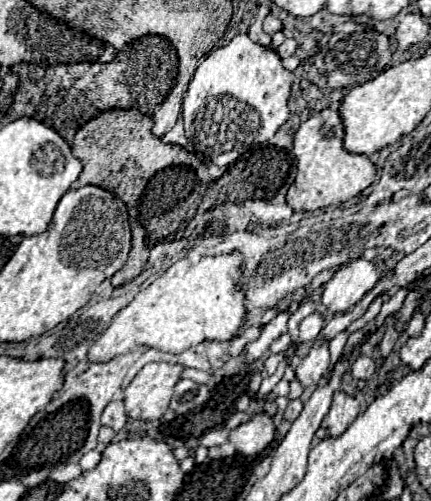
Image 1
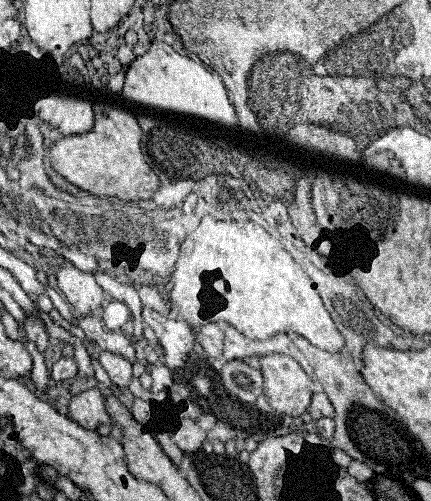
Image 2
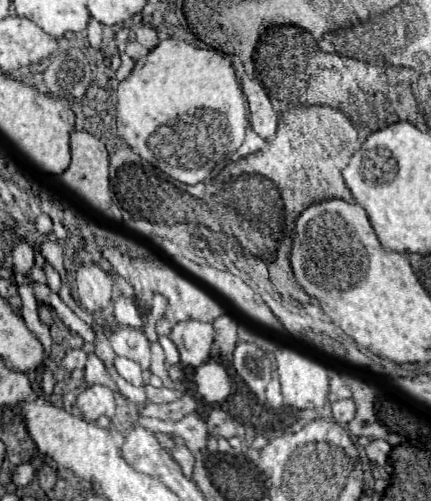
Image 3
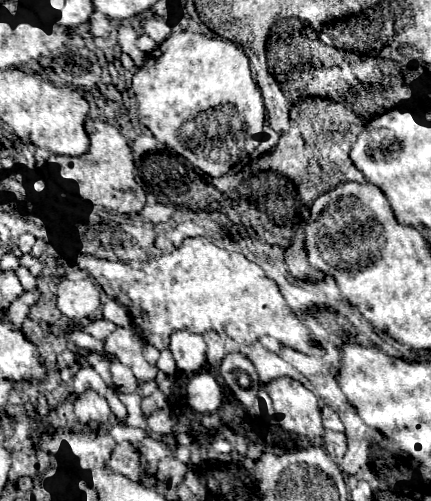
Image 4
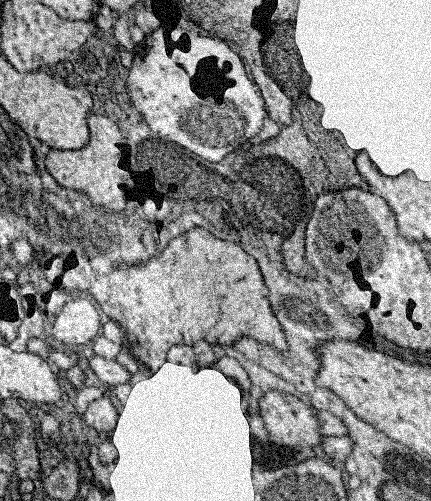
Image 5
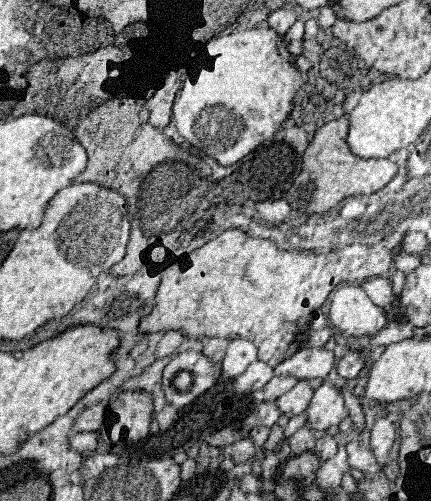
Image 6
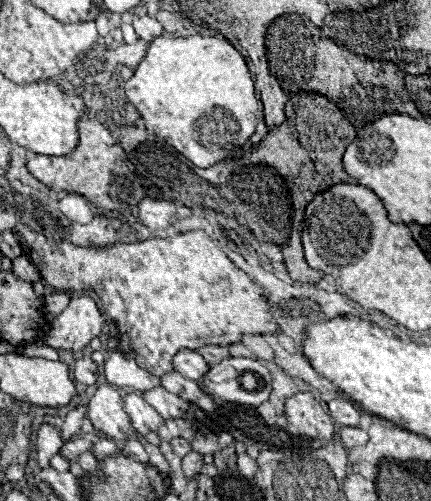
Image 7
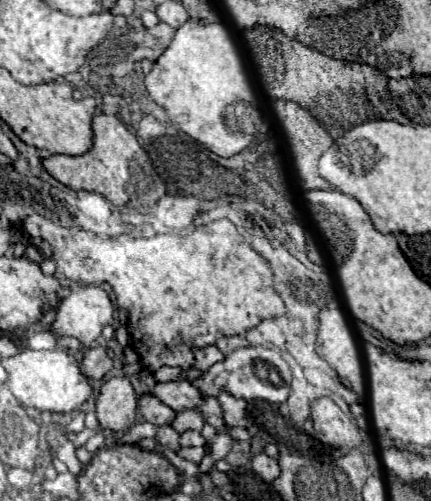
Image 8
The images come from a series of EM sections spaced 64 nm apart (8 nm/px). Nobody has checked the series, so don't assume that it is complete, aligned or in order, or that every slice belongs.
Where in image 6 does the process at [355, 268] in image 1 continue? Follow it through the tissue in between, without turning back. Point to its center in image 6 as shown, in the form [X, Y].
[350, 312]

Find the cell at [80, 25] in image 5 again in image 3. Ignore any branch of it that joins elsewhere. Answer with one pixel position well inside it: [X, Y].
[14, 44]

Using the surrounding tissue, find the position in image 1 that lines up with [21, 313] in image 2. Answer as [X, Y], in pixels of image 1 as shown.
[408, 306]

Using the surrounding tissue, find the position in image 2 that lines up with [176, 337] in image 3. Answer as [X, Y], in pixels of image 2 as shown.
[163, 338]

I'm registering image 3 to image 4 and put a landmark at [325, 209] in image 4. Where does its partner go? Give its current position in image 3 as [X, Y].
[310, 222]

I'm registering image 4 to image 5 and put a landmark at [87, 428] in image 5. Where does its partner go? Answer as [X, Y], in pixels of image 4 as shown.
[84, 420]

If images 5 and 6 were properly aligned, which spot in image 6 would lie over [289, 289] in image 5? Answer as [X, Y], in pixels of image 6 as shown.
[129, 289]

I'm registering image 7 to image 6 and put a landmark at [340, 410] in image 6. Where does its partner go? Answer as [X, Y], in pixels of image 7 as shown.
[91, 412]

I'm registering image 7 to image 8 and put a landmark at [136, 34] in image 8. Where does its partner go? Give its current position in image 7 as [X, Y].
[117, 45]

